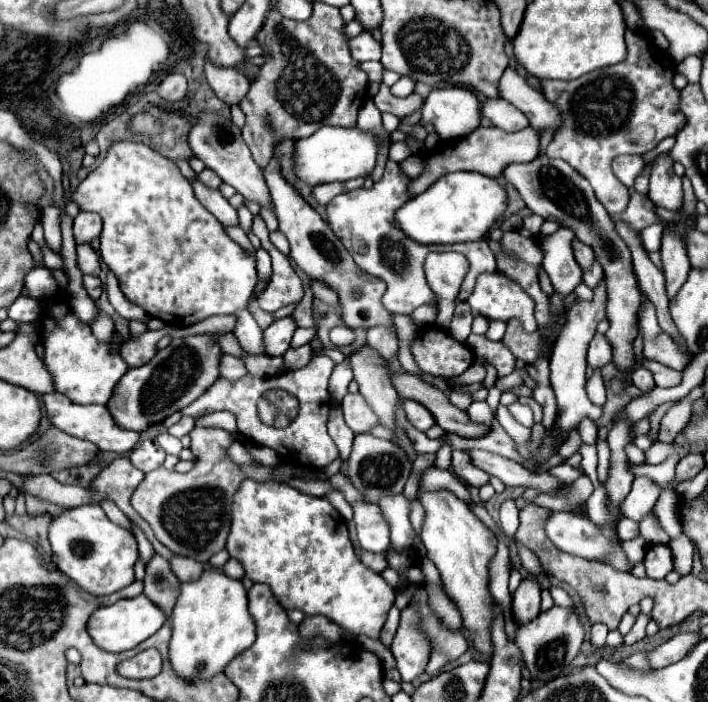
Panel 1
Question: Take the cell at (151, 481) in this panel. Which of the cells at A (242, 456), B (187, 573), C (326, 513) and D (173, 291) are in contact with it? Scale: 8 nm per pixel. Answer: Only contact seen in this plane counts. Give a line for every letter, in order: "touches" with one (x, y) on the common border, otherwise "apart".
A: touches (229, 457)
B: touches (191, 558)
C: touches (230, 512)
D: apart

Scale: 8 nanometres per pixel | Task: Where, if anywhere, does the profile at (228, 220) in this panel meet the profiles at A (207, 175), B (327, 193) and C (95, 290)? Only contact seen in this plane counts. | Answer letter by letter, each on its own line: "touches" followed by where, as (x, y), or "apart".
A: touches (206, 185)
B: apart
C: apart

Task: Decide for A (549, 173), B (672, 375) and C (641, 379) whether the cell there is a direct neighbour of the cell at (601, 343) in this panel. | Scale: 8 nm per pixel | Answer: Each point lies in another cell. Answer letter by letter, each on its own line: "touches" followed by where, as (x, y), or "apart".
A: touches (610, 345)
B: apart
C: apart

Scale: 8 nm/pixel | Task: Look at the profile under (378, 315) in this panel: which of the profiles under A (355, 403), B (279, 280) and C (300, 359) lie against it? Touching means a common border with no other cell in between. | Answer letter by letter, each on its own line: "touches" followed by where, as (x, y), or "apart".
A: apart
B: touches (279, 249)
C: apart

